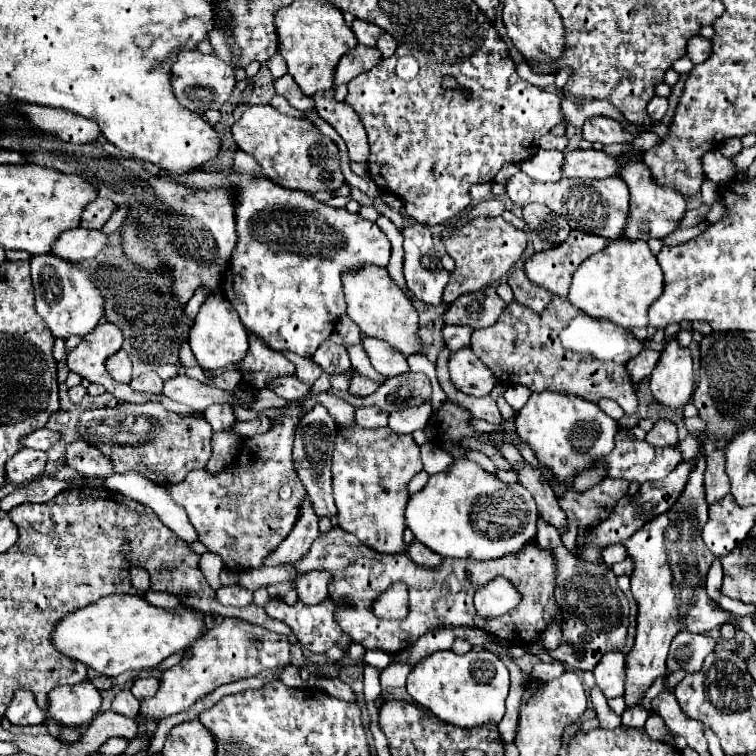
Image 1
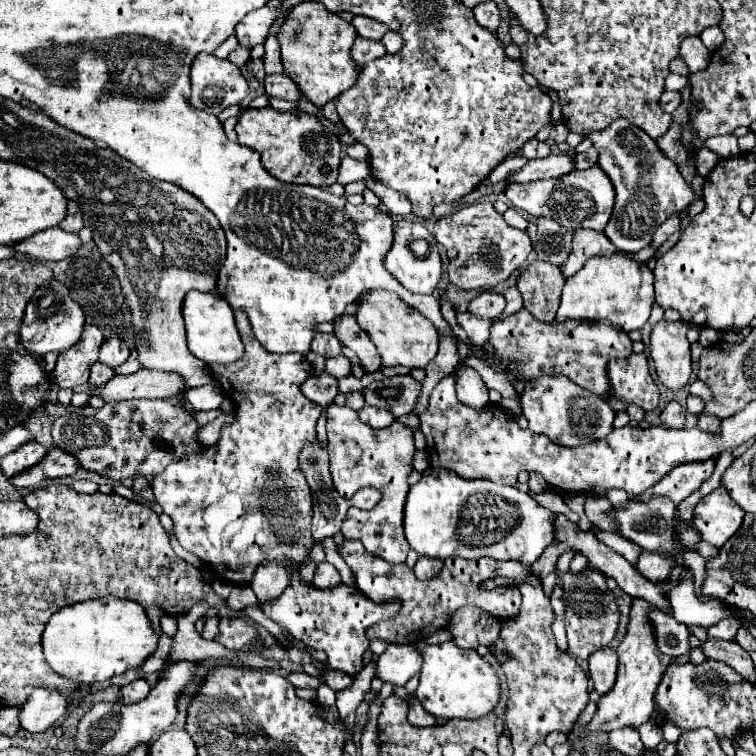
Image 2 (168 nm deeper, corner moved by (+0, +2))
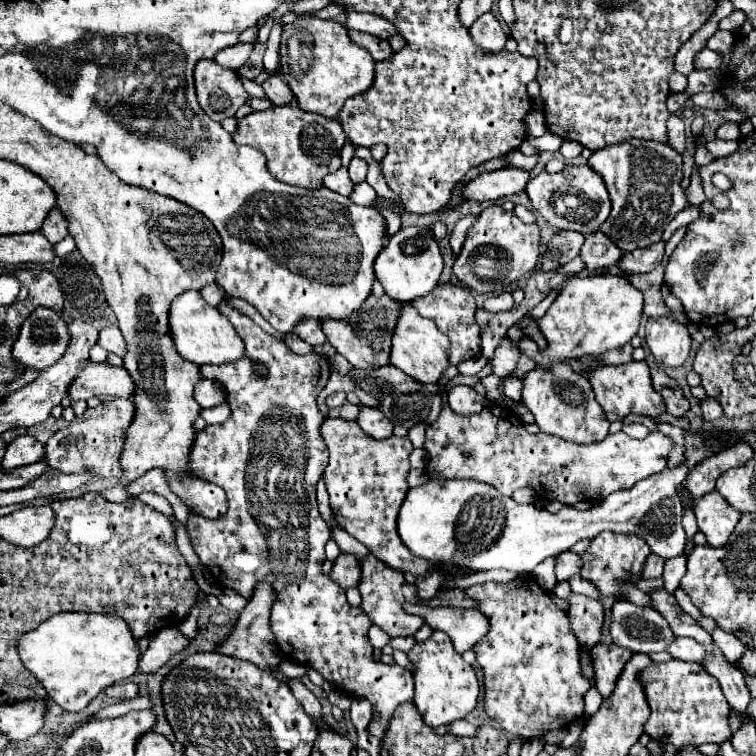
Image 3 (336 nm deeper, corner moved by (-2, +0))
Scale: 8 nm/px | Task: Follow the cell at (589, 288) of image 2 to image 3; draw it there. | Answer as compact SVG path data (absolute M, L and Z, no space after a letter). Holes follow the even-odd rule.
M590 273L568 279L546 315L538 319L538 327L548 339L548 347L538 351L530 339L520 341L520 351L540 363L540 369L524 375L522 389L522 401L536 417L540 431L558 435L570 443L598 443L608 435L610 423L606 421L602 407L598 407L590 381L572 379L574 371L564 361L578 355L600 355L608 349L626 345L638 333L642 309L642 291L622 275Z

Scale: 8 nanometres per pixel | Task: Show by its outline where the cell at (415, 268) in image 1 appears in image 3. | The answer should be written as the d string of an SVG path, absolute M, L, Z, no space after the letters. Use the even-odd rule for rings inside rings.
M402 227L398 233L394 233L388 241L388 245L380 251L374 269L376 277L382 283L384 291L396 299L396 301L412 301L418 297L428 295L440 281L444 259L438 243L432 239L432 235L426 235L428 231L422 227Z

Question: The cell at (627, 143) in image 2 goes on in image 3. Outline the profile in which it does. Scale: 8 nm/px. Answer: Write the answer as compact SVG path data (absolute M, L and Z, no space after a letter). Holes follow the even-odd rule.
M632 137L624 143L614 143L594 151L588 165L602 175L612 199L612 213L602 223L600 231L608 235L624 253L658 243L664 227L678 211L688 207L686 191L680 185L682 157L666 143Z

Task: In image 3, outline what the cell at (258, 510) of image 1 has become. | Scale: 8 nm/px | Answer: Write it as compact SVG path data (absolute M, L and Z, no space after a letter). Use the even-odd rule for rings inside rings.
M226 301L220 303L218 311L228 317L238 335L244 339L246 355L244 359L234 363L200 367L206 379L214 379L226 389L226 399L232 415L222 425L206 425L202 431L198 431L194 447L190 451L188 467L192 477L214 483L226 491L228 511L220 519L208 519L204 515L198 515L196 511L190 511L186 533L200 561L224 587L234 589L246 599L250 597L258 581L266 581L274 587L276 603L272 607L270 625L284 657L302 665L310 663L336 689L344 689L350 695L356 693L358 697L366 697L372 703L374 713L368 725L368 733L382 739L394 709L414 697L414 677L400 665L386 665L372 659L372 645L368 639L368 629L372 627L370 617L360 607L352 607L346 599L344 589L320 571L320 565L326 559L324 545L330 539L330 529L316 507L316 483L328 463L328 447L320 435L324 417L318 411L316 397L328 383L330 363L318 353L296 355L286 347L282 339L264 333L250 317L228 307ZM254 363L262 363L266 367L266 373L258 375L254 371Z

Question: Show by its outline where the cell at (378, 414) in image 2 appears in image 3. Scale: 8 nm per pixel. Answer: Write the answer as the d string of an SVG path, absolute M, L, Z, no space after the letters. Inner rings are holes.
M360 407L360 415L358 415L358 425L362 427L364 433L368 433L374 439L384 439L392 435L392 423L390 419L386 419L386 415L382 415L382 411L378 411L376 407Z

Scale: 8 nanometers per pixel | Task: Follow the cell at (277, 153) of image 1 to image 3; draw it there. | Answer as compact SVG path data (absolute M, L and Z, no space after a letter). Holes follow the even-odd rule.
M282 105L266 111L252 111L242 117L238 121L238 131L234 133L234 143L262 151L274 179L304 189L320 189L324 177L340 169L340 149L346 143L346 133L336 119L306 113L300 107Z

